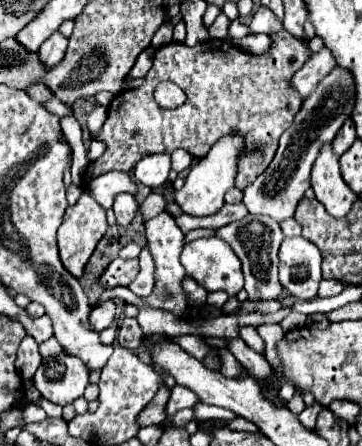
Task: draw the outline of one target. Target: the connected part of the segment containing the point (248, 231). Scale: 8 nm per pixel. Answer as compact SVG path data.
M246 215L240 221L234 221L230 225L224 225L216 231L220 239L224 239L234 253L242 261L244 269L244 289L248 293L250 301L270 301L278 299L282 293L282 285L278 281L278 247L284 239L280 225L272 217L260 217L260 215Z

